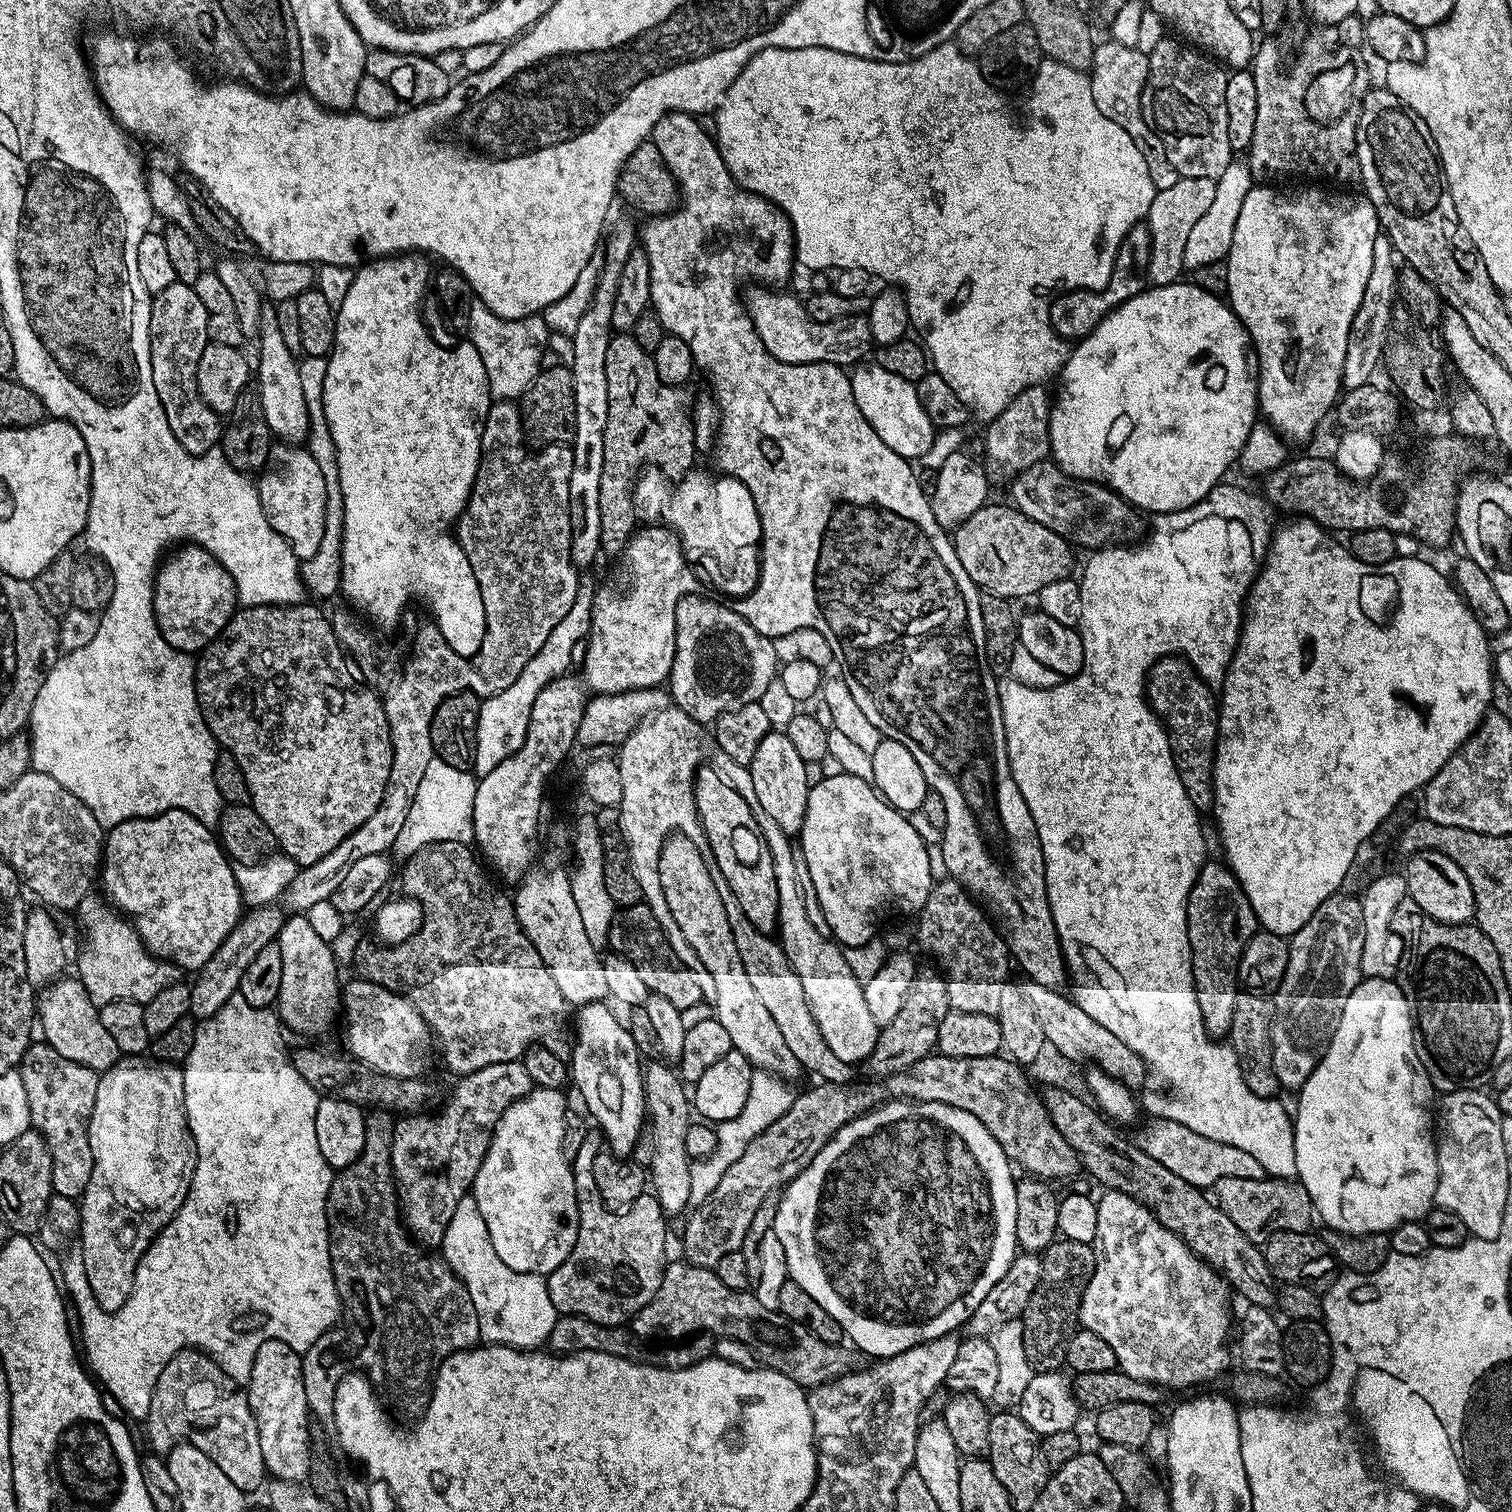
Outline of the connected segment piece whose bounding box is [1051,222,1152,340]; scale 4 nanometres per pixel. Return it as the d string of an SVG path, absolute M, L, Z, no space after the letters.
M1133 223L1132 228L1126 234L1126 238L1123 239L1122 246L1116 249L1114 270L1111 271L1110 282L1097 292L1080 289L1064 292L1057 296L1051 304L1052 328L1064 339L1083 339L1096 328L1102 318L1108 316L1118 305L1145 291L1145 276L1147 275L1151 249L1152 235L1147 223Z

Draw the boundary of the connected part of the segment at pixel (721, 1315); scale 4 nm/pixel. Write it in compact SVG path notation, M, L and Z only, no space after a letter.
M677 1258L673 1264L672 1261L665 1263L660 1289L656 1291L654 1298L650 1298L650 1302L646 1302L646 1306L642 1306L642 1310L638 1310L632 1317L630 1331L633 1336L644 1342L647 1340L676 1342L681 1338L691 1337L693 1334L711 1334L716 1338L737 1340L752 1351L752 1355L763 1367L786 1374L786 1378L798 1382L805 1390L811 1390L820 1384L837 1380L838 1377L853 1371L854 1368L851 1347L848 1349L840 1344L822 1342L814 1334L810 1334L810 1330L806 1330L806 1326L798 1326L794 1322L790 1322L790 1318L786 1318L779 1310L766 1310L766 1306L762 1306L762 1302L758 1302L758 1298L751 1291L730 1290L730 1286L726 1286L726 1282L722 1282L716 1277L713 1269L699 1268L680 1258Z

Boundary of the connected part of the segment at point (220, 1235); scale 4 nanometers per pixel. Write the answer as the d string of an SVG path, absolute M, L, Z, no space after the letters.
M243 1002L224 1004L211 1017L199 1021L194 1046L190 1050L187 1060L182 1064L184 1113L188 1119L188 1129L196 1143L196 1169L192 1175L192 1185L189 1186L180 1209L173 1214L171 1220L161 1228L156 1239L144 1251L144 1256L136 1267L132 1292L126 1298L123 1306L116 1312L102 1310L86 1282L86 1270L79 1254L72 1254L64 1260L62 1284L70 1297L75 1319L76 1316L80 1319L80 1328L84 1331L84 1350L82 1346L82 1352L83 1355L84 1352L88 1355L87 1367L94 1373L95 1379L102 1385L103 1391L109 1397L112 1395L120 1403L121 1410L119 1409L119 1411L125 1417L133 1416L134 1419L140 1421L147 1417L150 1410L150 1398L154 1394L154 1386L158 1382L158 1374L162 1374L166 1362L170 1362L170 1358L174 1358L174 1354L178 1354L184 1348L199 1348L232 1381L244 1386L247 1385L250 1378L252 1363L256 1357L258 1346L262 1346L262 1342L281 1340L294 1351L303 1354L308 1351L310 1346L314 1346L314 1342L318 1342L318 1338L329 1335L333 1331L334 1325L341 1319L340 1295L334 1282L330 1246L328 1245L328 1195L334 1170L328 1165L326 1158L322 1158L322 1150L318 1150L318 1138L314 1134L314 1114L318 1110L318 1102L322 1097L302 1079L302 1074L298 1074L298 1070L294 1070L289 1049L287 1047L284 1049L283 1035L285 1036L285 1033L282 1031L279 1015L272 1008L251 1008L250 1005Z

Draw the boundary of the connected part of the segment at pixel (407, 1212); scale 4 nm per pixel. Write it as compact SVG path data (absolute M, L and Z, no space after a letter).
M520 1060L482 1066L482 1070L474 1070L455 1082L457 1084L453 1086L448 1101L437 1112L405 1115L395 1121L392 1130L391 1166L398 1202L405 1227L419 1243L443 1243L446 1226L454 1216L455 1207L471 1191L478 1166L482 1166L482 1158L486 1158L496 1123L515 1100L521 1100L534 1087L530 1074L526 1074L526 1068Z

